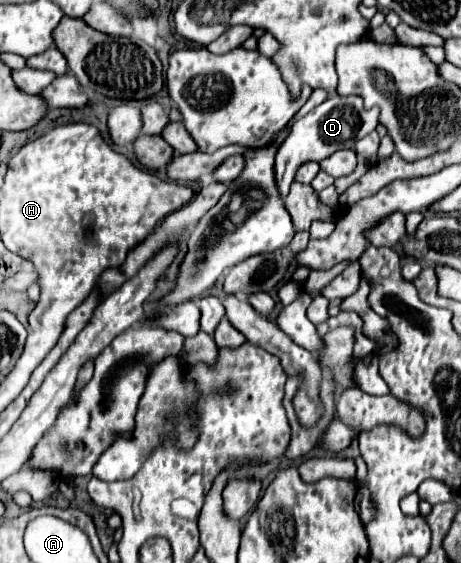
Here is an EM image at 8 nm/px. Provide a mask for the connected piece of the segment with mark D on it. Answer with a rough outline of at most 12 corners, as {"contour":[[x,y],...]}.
{"contour":[[330,95],[290,129],[274,159],[280,195],[308,161],[352,149],[378,125],[360,97]]}

